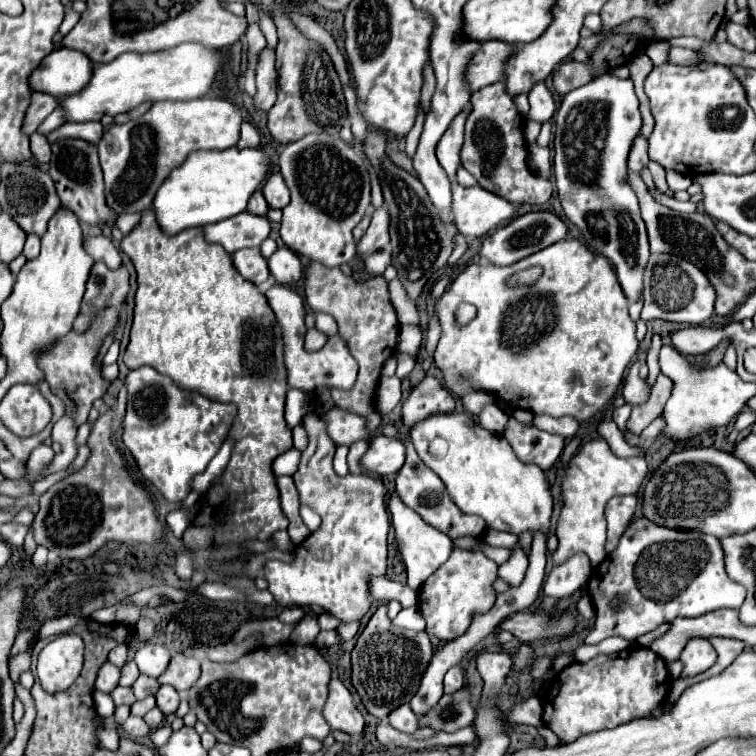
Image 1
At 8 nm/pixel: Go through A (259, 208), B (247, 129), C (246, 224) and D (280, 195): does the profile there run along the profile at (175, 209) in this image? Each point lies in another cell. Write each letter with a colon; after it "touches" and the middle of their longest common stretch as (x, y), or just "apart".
A: touches (249, 197)
B: touches (247, 147)
C: touches (223, 219)
D: touches (265, 179)

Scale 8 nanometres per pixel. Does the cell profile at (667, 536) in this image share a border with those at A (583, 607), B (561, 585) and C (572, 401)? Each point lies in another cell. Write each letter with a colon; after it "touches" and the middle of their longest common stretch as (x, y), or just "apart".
A: touches (592, 604)
B: touches (588, 578)
C: apart

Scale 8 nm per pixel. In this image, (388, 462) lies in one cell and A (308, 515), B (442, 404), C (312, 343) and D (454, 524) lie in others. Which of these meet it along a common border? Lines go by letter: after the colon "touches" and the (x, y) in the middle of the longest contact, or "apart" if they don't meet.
A: apart
B: apart
C: apart
D: touches (404, 449)

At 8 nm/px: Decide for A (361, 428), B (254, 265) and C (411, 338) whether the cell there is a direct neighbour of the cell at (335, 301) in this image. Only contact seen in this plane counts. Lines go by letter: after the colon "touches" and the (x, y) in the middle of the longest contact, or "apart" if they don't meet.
A: touches (357, 414)
B: apart
C: touches (397, 338)

